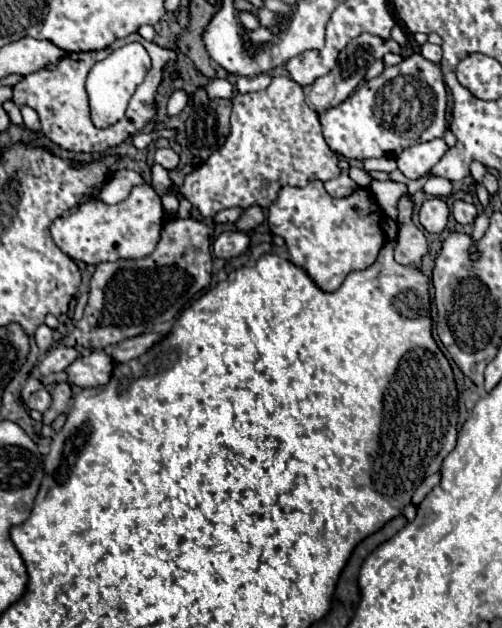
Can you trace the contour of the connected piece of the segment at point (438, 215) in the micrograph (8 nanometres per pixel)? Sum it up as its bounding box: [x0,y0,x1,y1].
[419,198,448,234]

